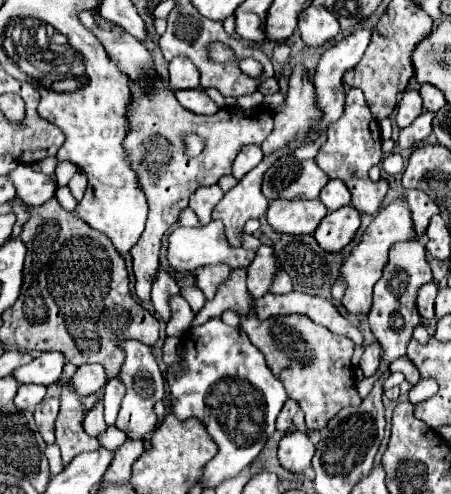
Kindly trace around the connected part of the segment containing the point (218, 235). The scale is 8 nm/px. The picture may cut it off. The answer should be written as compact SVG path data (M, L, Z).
M212 220L210 224L202 226L200 230L172 230L168 236L168 264L172 270L182 272L182 274L194 274L196 268L200 266L210 266L210 264L228 264L232 270L236 268L248 268L256 256L254 250L244 250L242 246L230 246L224 234L224 224L222 220Z

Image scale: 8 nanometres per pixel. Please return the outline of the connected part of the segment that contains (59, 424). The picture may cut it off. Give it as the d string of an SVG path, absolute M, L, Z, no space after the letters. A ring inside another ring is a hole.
M64 382L64 390L60 396L60 414L56 420L56 444L62 450L64 466L82 452L92 452L101 447L96 438L84 432L84 410L80 404L80 396L76 396L68 384Z

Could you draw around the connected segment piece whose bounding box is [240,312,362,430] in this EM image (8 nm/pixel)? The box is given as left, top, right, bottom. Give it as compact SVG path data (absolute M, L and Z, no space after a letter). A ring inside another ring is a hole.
M252 312L240 322L250 342L264 354L268 368L278 376L292 400L296 400L306 416L308 430L322 430L330 418L346 406L358 406L358 396L350 356L354 342L350 338L332 334L324 326L314 324L308 316L278 316L266 322L258 320Z

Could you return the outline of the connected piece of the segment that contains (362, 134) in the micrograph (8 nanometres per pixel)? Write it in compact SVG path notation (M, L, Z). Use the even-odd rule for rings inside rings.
M350 88L346 94L346 112L338 122L334 122L328 128L326 142L322 144L322 148L318 150L314 160L330 178L338 178L348 186L348 190L352 192L352 206L364 214L374 214L380 208L380 204L386 196L386 190L388 190L386 180L372 182L368 178L368 170L382 162L380 144L382 144L380 126L378 126L376 118L372 116L362 90Z

